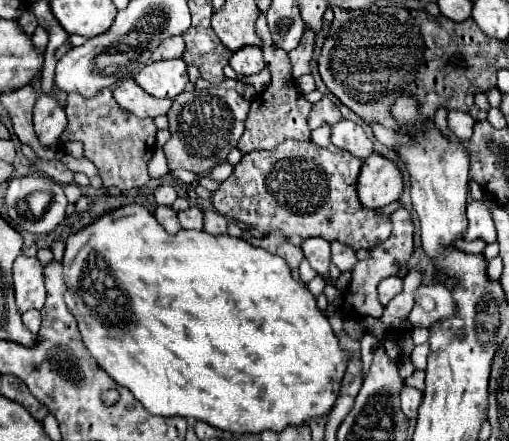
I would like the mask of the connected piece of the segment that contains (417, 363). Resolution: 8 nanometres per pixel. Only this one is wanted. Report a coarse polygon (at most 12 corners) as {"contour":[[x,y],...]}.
{"contour":[[429,342],[415,346],[411,364],[415,370],[425,370]]}

